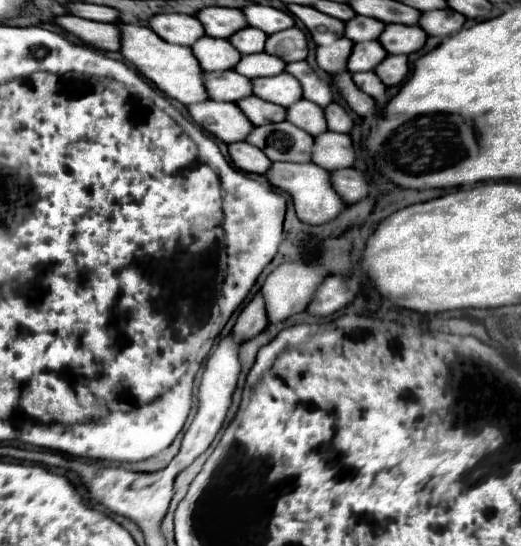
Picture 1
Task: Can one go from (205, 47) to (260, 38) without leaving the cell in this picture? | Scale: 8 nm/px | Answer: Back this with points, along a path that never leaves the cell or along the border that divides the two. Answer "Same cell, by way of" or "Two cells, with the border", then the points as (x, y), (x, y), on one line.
Two cells, with the border (229, 40), (231, 45), (242, 56)

